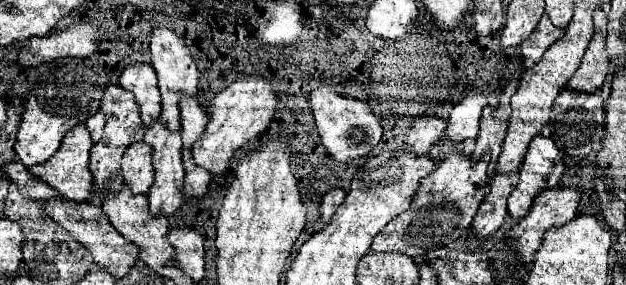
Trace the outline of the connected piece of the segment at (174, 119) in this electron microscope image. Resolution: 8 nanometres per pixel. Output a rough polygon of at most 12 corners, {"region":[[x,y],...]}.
{"region":[[156,28],[152,66],[162,92],[160,120],[180,124],[180,94],[198,94],[198,68],[184,38]]}

